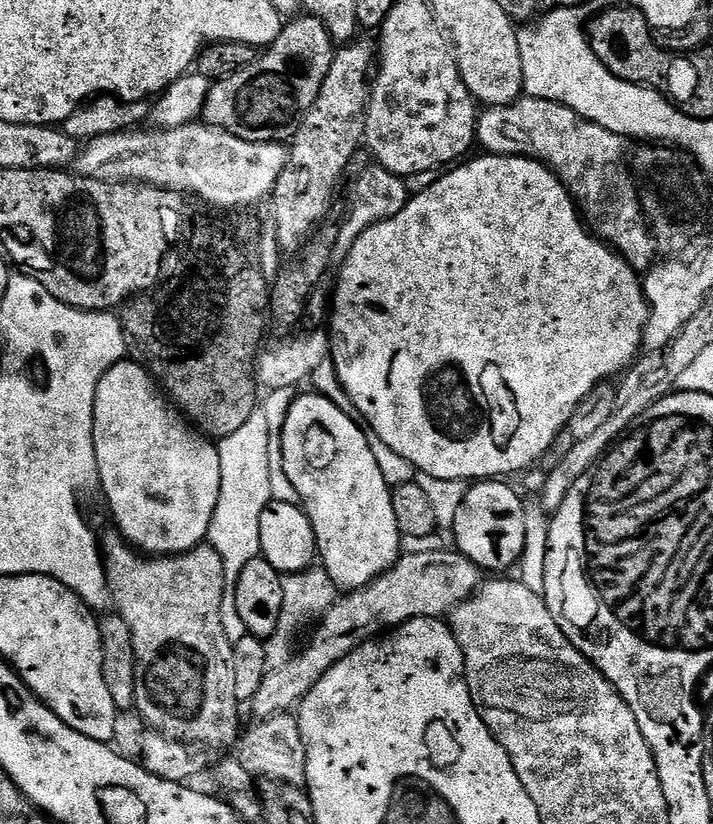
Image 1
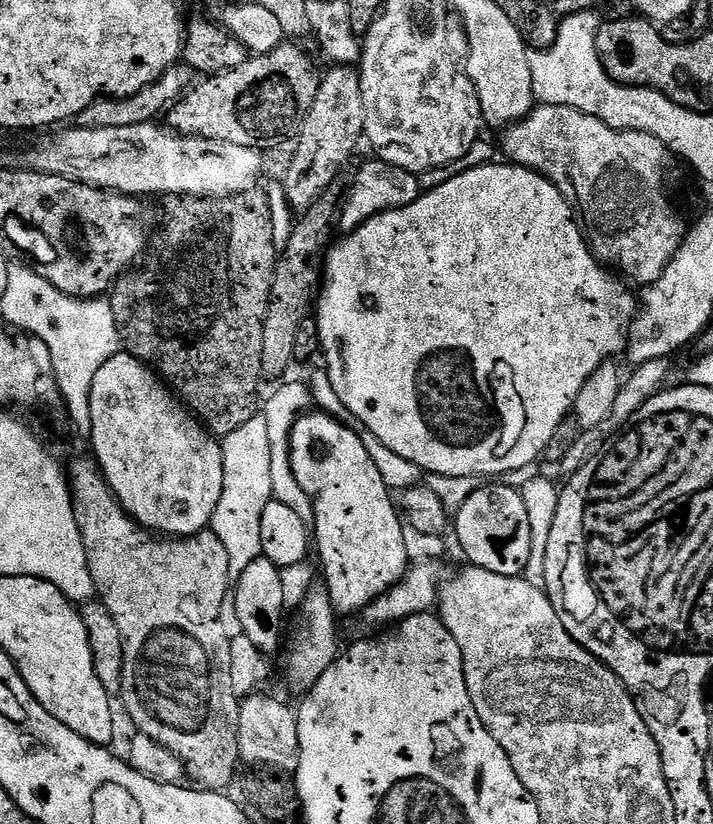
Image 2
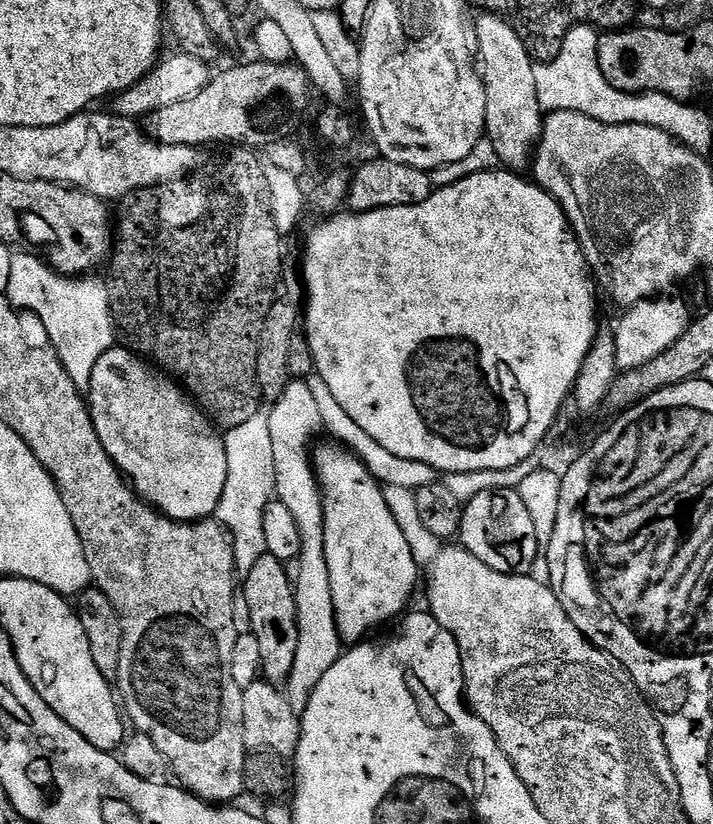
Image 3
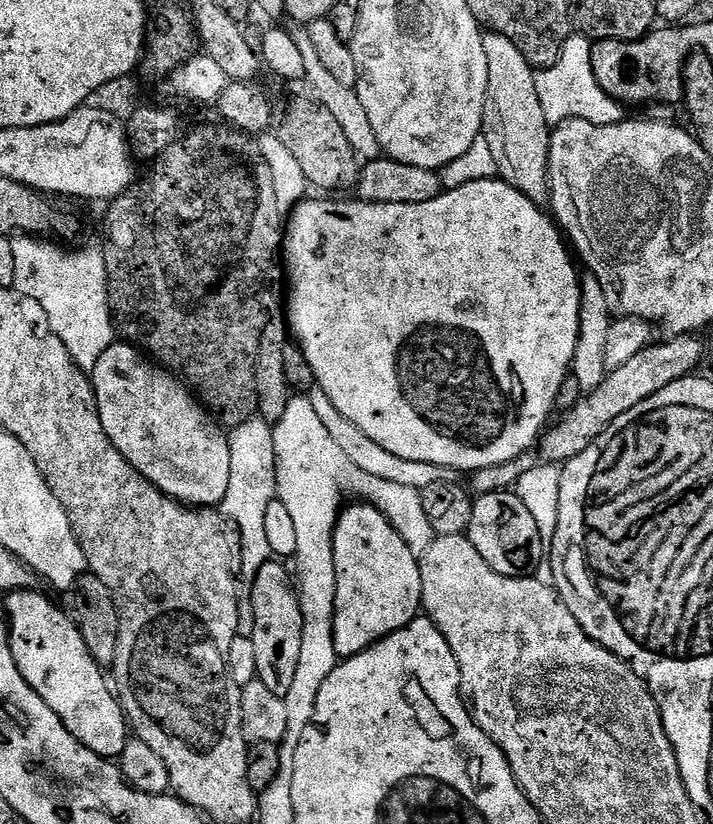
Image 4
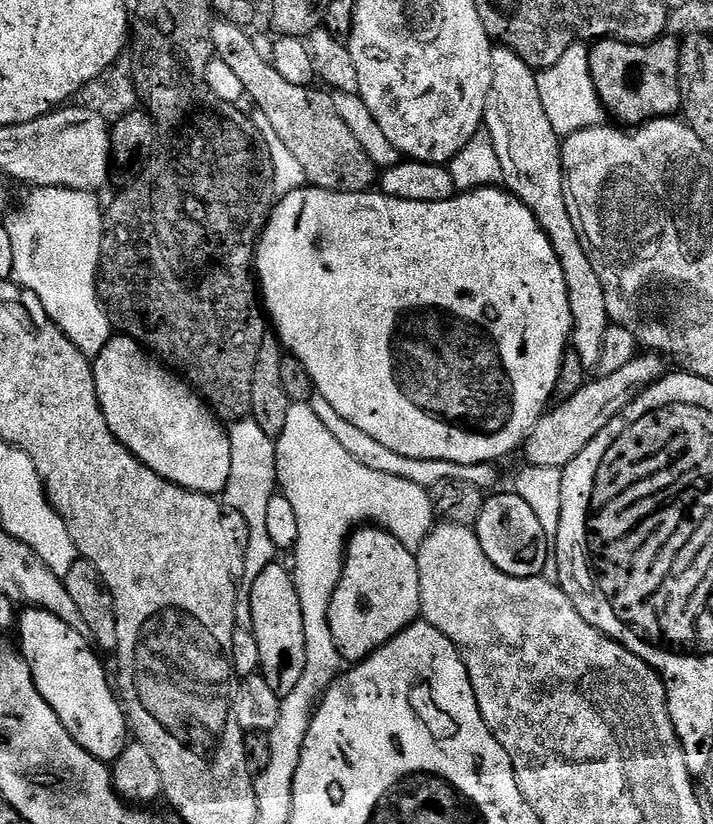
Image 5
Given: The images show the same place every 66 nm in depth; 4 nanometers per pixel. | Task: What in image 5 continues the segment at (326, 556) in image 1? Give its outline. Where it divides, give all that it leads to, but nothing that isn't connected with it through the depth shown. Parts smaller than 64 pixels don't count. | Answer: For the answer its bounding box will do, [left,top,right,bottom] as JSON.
[330,526,421,662]

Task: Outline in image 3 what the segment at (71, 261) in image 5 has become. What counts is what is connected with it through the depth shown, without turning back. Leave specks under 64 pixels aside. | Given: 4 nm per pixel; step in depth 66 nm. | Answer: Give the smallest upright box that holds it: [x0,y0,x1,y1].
[7,250,114,389]

